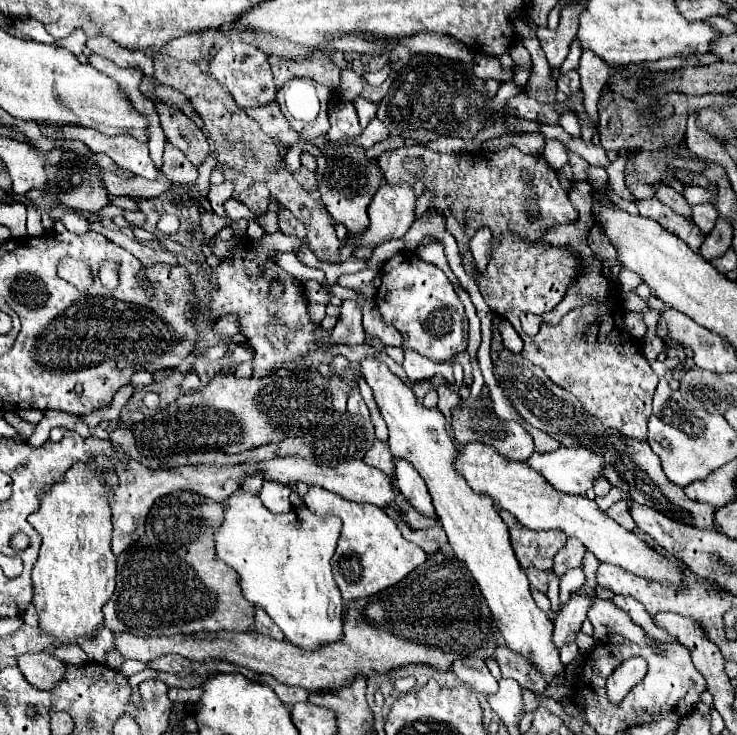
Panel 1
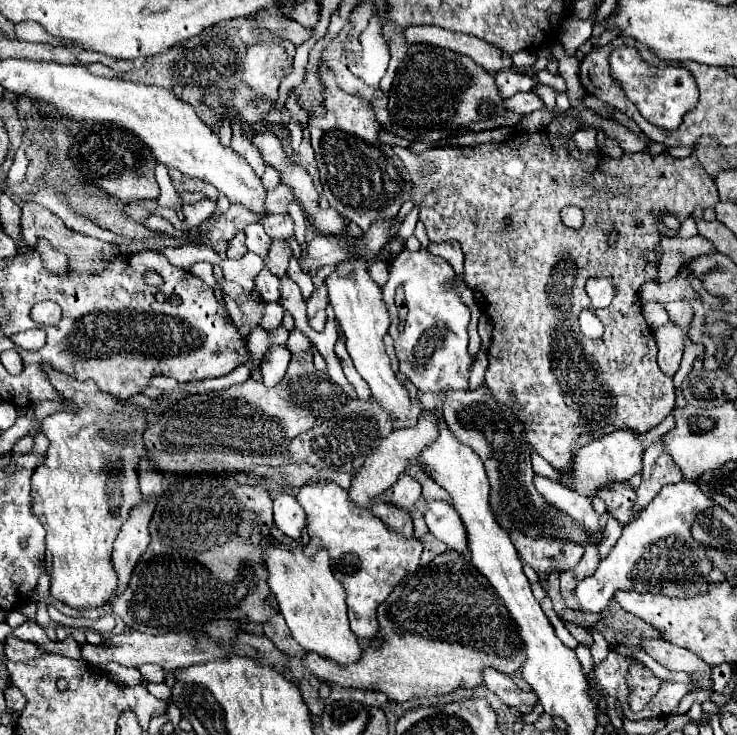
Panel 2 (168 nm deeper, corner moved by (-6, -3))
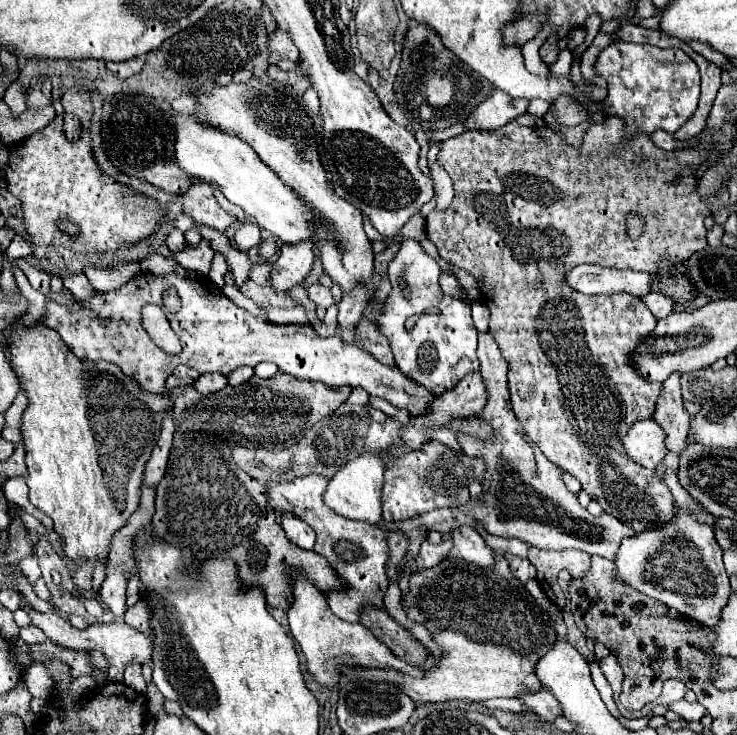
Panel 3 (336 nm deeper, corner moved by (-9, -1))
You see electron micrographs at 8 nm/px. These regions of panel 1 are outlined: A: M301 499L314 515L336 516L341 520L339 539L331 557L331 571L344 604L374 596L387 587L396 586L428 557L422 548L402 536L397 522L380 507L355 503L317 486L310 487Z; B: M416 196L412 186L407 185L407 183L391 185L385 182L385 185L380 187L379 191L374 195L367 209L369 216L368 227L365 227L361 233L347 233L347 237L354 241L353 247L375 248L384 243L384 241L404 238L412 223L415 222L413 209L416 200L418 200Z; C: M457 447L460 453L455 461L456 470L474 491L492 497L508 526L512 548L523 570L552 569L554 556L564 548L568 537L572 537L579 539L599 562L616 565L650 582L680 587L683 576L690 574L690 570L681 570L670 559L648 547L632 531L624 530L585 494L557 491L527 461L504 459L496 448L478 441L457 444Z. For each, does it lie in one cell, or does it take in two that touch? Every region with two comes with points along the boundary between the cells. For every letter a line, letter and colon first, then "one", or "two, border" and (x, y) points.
A: one
B: one
C: two, border (500, 511), (502, 509), (507, 510), (529, 528), (555, 528), (567, 537)

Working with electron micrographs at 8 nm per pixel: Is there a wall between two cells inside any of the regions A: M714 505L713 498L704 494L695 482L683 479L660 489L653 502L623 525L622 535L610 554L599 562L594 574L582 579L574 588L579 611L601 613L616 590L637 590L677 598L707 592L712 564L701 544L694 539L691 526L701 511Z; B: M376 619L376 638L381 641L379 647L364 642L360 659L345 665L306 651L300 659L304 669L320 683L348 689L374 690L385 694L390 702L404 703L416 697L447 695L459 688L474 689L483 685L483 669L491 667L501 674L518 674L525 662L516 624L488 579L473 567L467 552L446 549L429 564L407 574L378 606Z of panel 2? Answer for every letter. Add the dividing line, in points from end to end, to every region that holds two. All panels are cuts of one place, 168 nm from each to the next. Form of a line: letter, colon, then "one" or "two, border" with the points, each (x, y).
A: one
B: one

